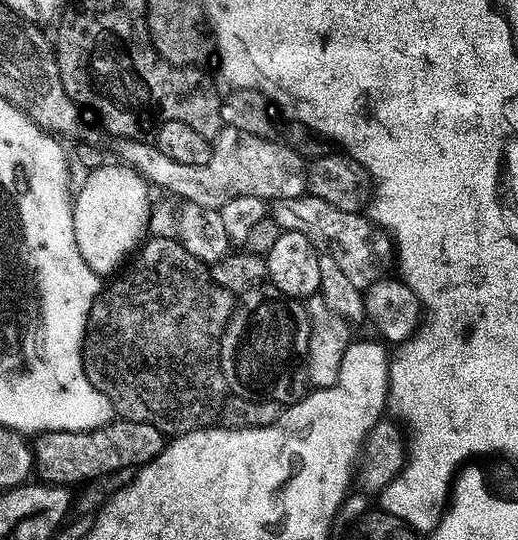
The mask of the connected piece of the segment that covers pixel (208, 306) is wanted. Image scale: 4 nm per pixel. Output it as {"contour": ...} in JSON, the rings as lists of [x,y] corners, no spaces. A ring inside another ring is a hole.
{"contour":[[[154,236],[147,244],[146,242],[147,240],[137,249],[136,255],[138,254],[138,257],[131,262],[130,269],[111,288],[110,285],[103,287],[94,299],[94,305],[86,323],[86,337],[82,348],[83,366],[86,377],[90,379],[92,386],[108,398],[108,402],[121,419],[132,422],[148,422],[148,426],[156,426],[156,430],[160,430],[167,437],[173,438],[183,436],[185,432],[192,430],[209,428],[221,417],[222,407],[228,395],[224,370],[222,369],[222,336],[226,333],[226,327],[231,316],[234,315],[236,296],[227,288],[221,288],[219,284],[211,282],[202,261],[197,260],[192,254],[188,254],[188,250],[184,250],[184,246],[176,238],[170,237],[169,240],[166,236]]]}

